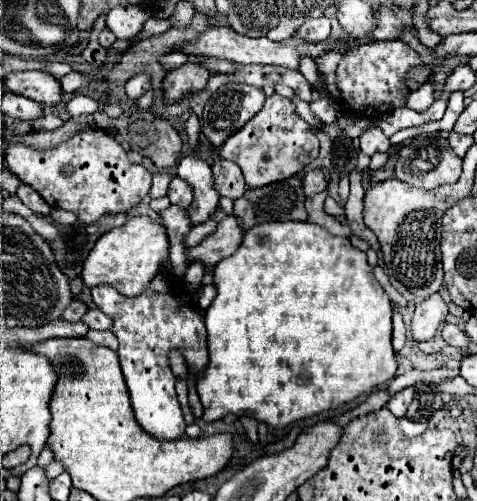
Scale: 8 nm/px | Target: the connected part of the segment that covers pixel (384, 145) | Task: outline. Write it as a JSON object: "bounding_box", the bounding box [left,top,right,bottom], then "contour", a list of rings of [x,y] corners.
{"bounding_box":[360,127,390,155],"contour":[[[372,127],[360,135],[360,149],[366,155],[374,155],[378,151],[388,151],[390,149],[390,139],[384,135],[380,127]]]}

